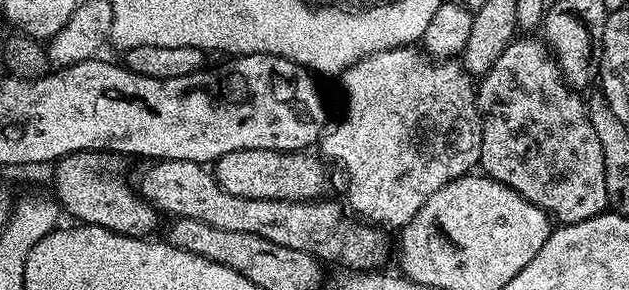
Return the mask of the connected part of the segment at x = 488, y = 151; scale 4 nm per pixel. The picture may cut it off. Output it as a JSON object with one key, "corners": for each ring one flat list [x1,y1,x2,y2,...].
{"corners":[[522,37,512,39,511,44,505,49,505,53,501,53,501,57,497,57,497,61,493,61,493,65,477,83,477,106,480,115,483,117,483,136,481,137,481,153,478,161,482,174,486,175,488,179,495,179,501,185,521,193,521,197,525,197,533,205,537,205,542,211,547,212,552,220,559,225,580,223,593,218,595,215,604,214,609,207,606,197,605,164,601,144,597,139,597,133,593,131,593,125,590,124,584,96,579,95,582,94,565,82,561,69,555,64,555,56,551,48,539,37,536,39,522,39]]}

